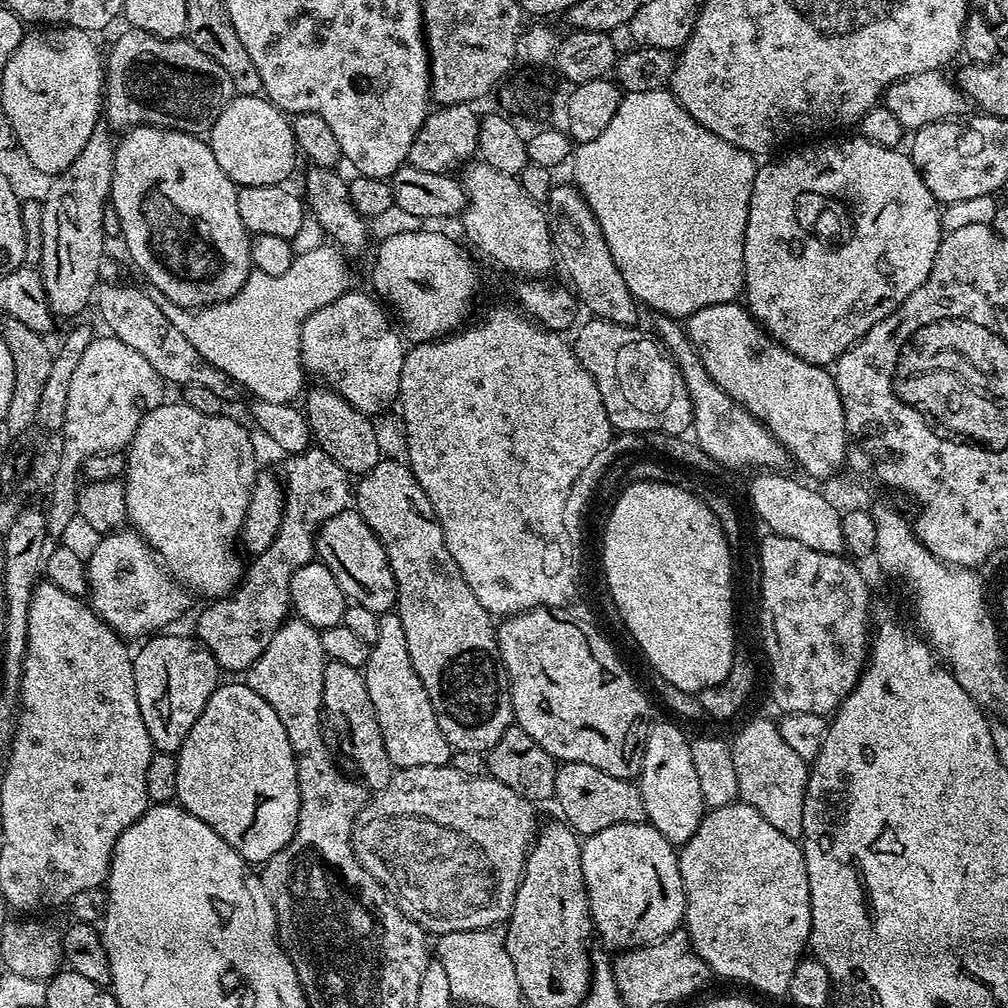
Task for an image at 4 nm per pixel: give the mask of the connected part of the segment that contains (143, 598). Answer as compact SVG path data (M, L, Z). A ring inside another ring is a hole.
M117 530L104 540L86 560L90 603L95 612L125 638L147 637L172 624L188 608L189 593L168 575L155 552L134 530Z

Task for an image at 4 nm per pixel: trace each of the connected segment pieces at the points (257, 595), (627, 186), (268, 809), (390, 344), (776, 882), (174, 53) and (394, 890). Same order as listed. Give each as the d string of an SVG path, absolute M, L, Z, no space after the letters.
M311 446L302 453L289 455L284 461L284 513L282 526L266 550L255 553L236 589L230 596L216 598L196 620L195 639L214 654L216 664L225 673L243 673L270 646L270 638L289 619L292 599L290 582L302 566L313 563L316 536L320 527L334 514L345 511L354 496L354 484L348 472L321 448Z
M667 87L647 90L646 93L627 93L621 95L620 105L610 124L602 134L593 141L579 145L570 160L570 169L576 175L574 184L584 196L585 202L593 211L598 226L605 236L609 252L629 287L630 294L646 309L653 308L653 313L673 318L691 318L697 312L703 312L706 306L733 303L744 290L744 235L748 221L750 194L754 186L758 160L755 155L738 146L730 146L730 142L722 142L718 134L710 134L706 126L696 119L677 102Z
M247 682L240 684L221 683L206 702L206 710L198 714L198 722L190 726L190 734L175 753L178 766L178 790L176 800L194 818L202 818L222 842L226 842L253 866L263 866L278 850L290 842L298 822L300 787L296 773L296 755L286 738L286 729L278 714Z
M349 290L326 306L314 310L314 314L310 314L300 327L300 363L304 365L304 371L309 377L317 376L321 385L333 388L358 411L376 418L383 408L388 408L391 404L393 407L400 395L406 344L401 333L397 329L396 333L391 322L384 317L383 310L379 308L381 305L369 296L364 292Z
M737 802L727 804L721 808L713 808L705 815L703 822L694 830L694 834L678 852L680 858L680 873L684 883L684 924L690 939L692 948L708 963L709 969L728 980L741 980L768 996L783 997L790 986L790 977L794 975L794 966L805 955L812 939L812 915L810 914L810 886L806 874L806 862L804 861L803 847L797 841L790 839L786 834L781 834L775 826L770 826L758 810L754 810L748 804Z
M134 27L125 31L106 52L106 119L113 129L152 124L155 128L173 128L191 136L211 133L218 114L222 114L234 95L226 70L187 38L167 40Z
M450 766L401 768L393 771L390 786L386 786L380 792L375 793L365 803L356 821L352 823L352 849L358 858L358 862L365 870L379 884L383 884L387 888L388 895L392 897L395 903L399 904L402 914L406 914L406 918L410 918L418 927L423 928L425 933L443 934L445 932L469 932L479 928L495 928L503 925L512 913L512 907L518 894L518 886L524 877L526 853L532 847L538 835L536 808L537 805L533 801L514 794L514 790L510 790L510 786L502 786L502 782L493 780L488 776L458 774L458 770L454 770Z

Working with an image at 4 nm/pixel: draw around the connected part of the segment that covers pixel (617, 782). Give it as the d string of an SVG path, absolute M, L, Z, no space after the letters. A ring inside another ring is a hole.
M561 763L554 778L554 804L560 807L563 823L573 832L587 838L606 830L606 826L619 824L643 824L648 819L639 787L631 780L614 778L595 766Z

